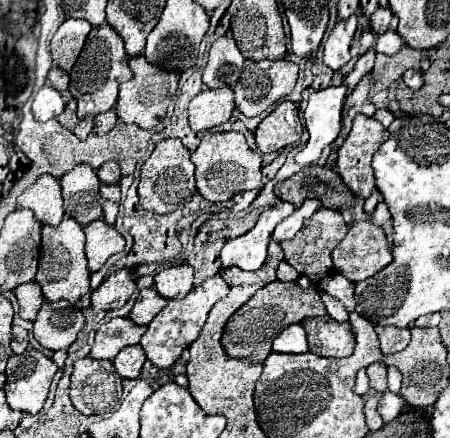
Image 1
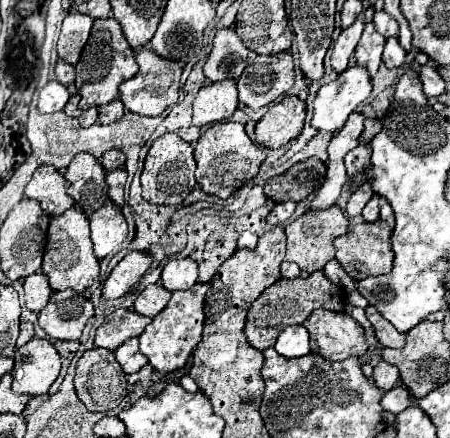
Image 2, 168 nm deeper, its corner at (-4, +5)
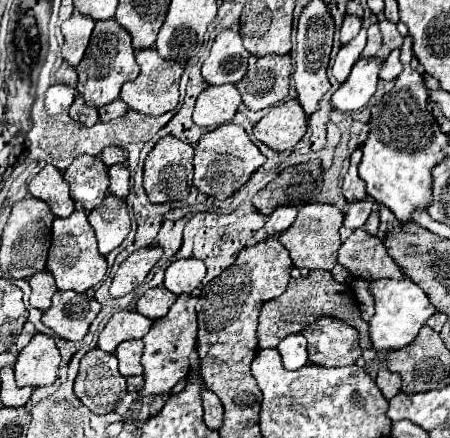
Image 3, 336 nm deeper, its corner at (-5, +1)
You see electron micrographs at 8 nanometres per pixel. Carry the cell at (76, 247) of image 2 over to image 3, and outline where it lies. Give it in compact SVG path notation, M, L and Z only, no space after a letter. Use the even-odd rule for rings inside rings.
M73 211L67 219L57 217L53 221L53 239L51 239L51 249L47 257L47 271L53 273L59 291L73 289L77 293L85 293L87 289L103 281L107 273L107 261L97 251L95 233L83 211Z

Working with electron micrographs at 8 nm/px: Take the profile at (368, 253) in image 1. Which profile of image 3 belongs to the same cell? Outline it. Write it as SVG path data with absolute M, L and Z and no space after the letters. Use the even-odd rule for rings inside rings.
M355 229L349 235L339 249L337 261L357 279L403 279L401 267L389 257L383 241L379 237L371 237L365 229Z

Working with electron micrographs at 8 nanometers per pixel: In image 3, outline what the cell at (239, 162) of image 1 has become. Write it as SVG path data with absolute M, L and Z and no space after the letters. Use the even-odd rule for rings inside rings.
M225 123L221 127L205 133L199 139L199 143L195 147L195 155L193 155L193 165L195 165L193 185L209 197L227 199L237 189L241 189L263 163L265 163L265 155L257 149L255 143L251 143L245 129L235 123Z

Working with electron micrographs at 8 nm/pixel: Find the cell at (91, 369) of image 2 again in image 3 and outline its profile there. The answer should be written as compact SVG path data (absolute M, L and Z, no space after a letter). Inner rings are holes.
M97 347L83 355L75 379L75 395L93 413L109 413L127 393L125 377L117 371L117 357Z

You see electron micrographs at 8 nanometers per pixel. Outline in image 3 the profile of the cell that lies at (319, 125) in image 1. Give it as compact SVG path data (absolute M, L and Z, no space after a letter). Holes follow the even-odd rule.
M361 57L347 77L345 83L333 93L333 107L339 111L357 111L369 103L377 89L379 71L381 71L383 59L381 57Z

